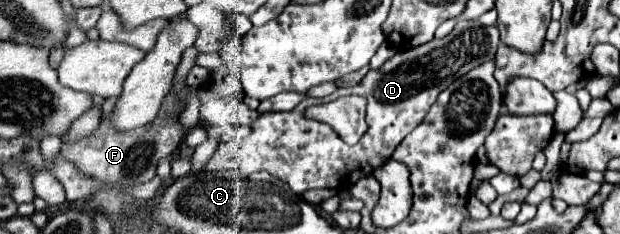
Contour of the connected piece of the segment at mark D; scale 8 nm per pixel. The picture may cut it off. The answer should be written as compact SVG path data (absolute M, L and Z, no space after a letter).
M459 20L449 36L423 46L397 52L379 70L371 70L357 86L341 88L335 94L359 94L367 98L367 132L355 146L347 146L339 140L331 126L308 119L303 110L309 106L325 104L325 98L305 98L299 106L289 112L265 112L251 124L251 134L241 138L237 146L229 148L229 142L221 142L205 164L205 170L239 170L243 174L267 170L269 174L285 180L295 194L303 194L313 188L341 190L355 184L357 180L371 176L373 170L381 168L393 154L395 146L419 126L437 100L439 92L445 90L453 80L461 78L475 66L495 58L499 46L497 26L483 26L479 20Z

